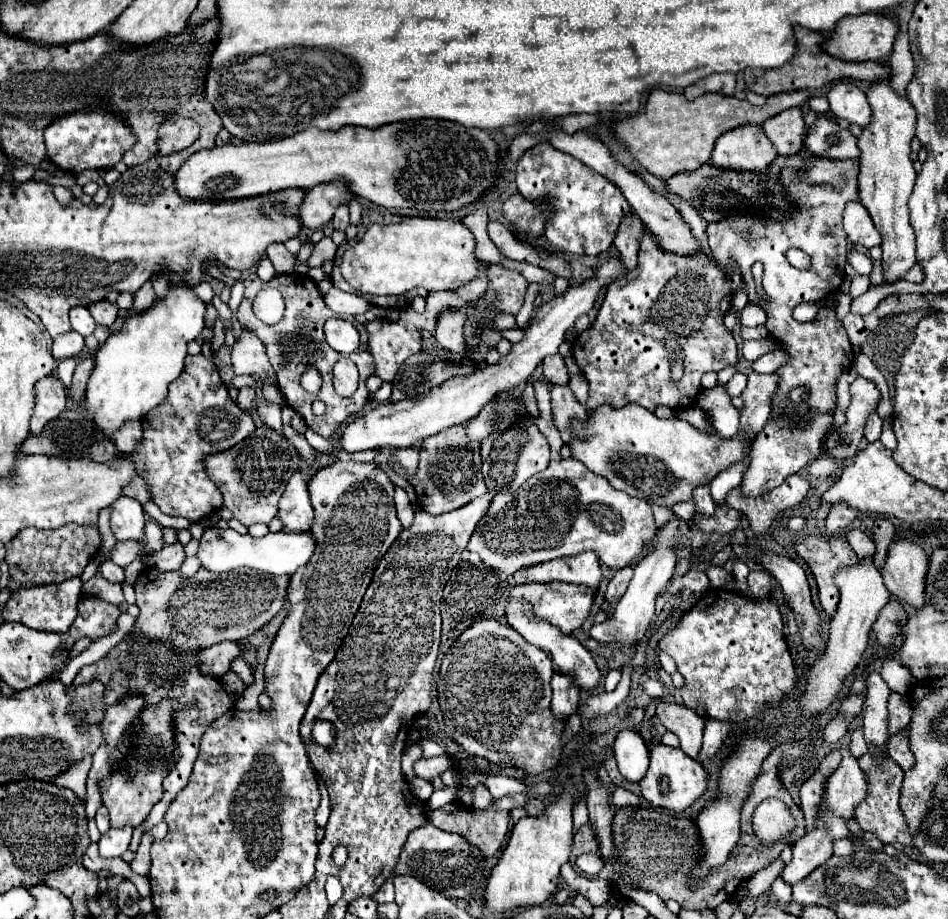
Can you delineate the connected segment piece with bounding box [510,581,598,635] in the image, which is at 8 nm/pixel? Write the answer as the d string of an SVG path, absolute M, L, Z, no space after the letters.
M550 581L550 583L526 583L526 585L516 585L510 591L512 597L520 597L524 601L534 603L534 609L538 617L546 617L552 625L562 629L562 633L570 635L574 629L580 629L584 621L590 615L590 609L594 605L594 599L598 595L598 589L588 589L584 585L572 585L572 583L562 583L562 581Z

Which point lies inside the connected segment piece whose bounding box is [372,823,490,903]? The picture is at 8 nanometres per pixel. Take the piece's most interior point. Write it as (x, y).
(442, 860)

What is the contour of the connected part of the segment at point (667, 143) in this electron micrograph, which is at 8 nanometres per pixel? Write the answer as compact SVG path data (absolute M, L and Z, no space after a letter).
M652 89L644 111L616 123L614 137L620 141L622 147L630 151L634 161L638 161L648 173L670 179L678 171L692 171L704 165L714 149L716 139L740 125L746 123L764 123L766 119L792 109L800 107L808 101L808 91L790 91L790 93L776 93L766 99L762 107L754 107L748 101L740 101L736 97L724 95L702 95L696 101L688 101L682 93L672 93L664 89Z

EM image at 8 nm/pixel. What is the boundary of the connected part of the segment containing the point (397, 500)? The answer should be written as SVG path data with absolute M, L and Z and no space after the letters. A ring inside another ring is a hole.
M396 487L394 489L394 507L396 507L396 513L398 513L398 519L402 523L402 527L410 527L412 525L412 519L414 519L414 509L410 505L410 499L406 495L406 491L402 487Z

